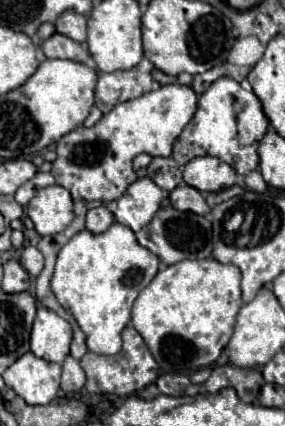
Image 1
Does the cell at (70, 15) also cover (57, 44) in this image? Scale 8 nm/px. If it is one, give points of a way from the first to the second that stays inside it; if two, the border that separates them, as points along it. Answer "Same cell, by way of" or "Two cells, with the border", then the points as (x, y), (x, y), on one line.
Two cells, with the border (56, 31), (59, 34), (63, 34), (63, 36), (68, 36), (69, 38), (71, 38), (71, 40), (75, 40), (75, 42), (85, 44)

